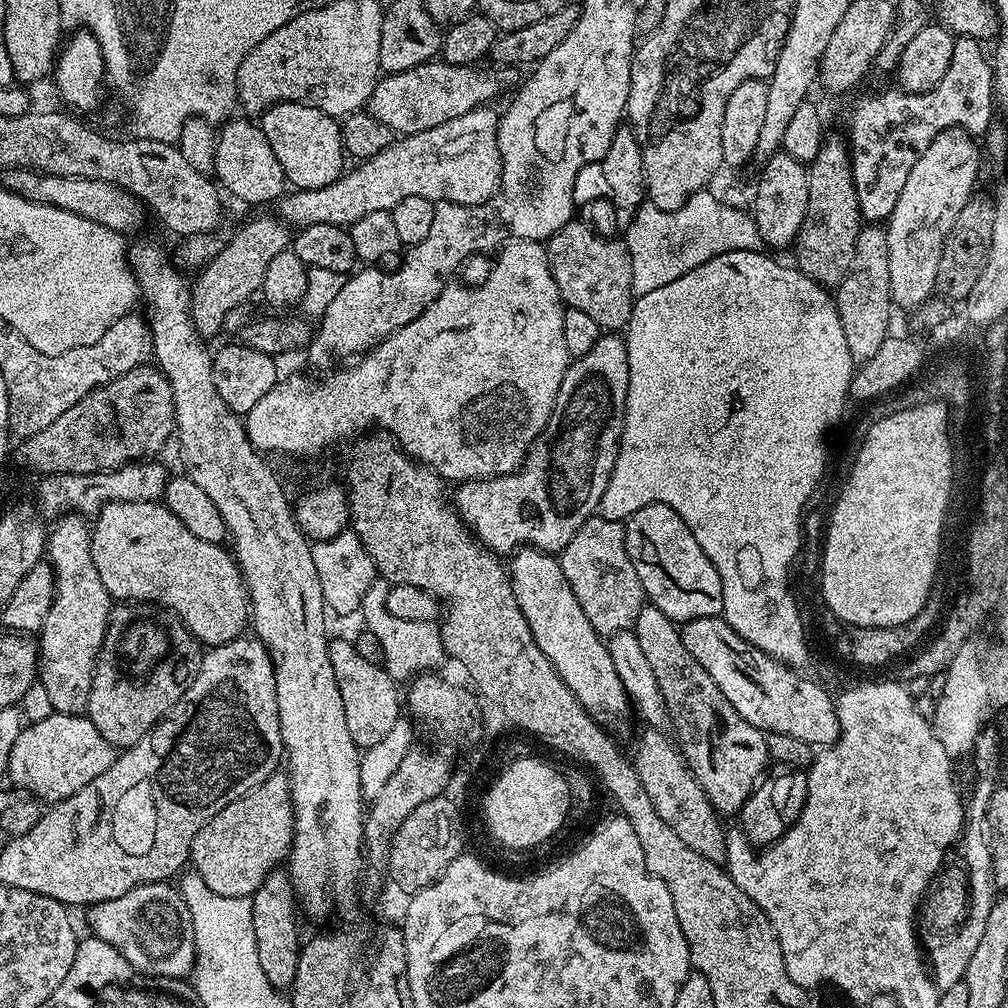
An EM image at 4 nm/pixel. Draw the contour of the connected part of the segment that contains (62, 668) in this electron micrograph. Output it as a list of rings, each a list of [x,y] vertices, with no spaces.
[[[76,514],[57,524],[60,525],[53,532],[51,529],[46,540],[46,560],[56,574],[56,593],[50,606],[50,614],[46,614],[44,627],[38,633],[38,684],[39,687],[44,687],[44,696],[48,699],[52,712],[75,716],[87,709],[96,659],[100,657],[104,645],[108,615],[112,612],[114,601],[108,595],[106,586],[102,586],[102,577],[98,575],[98,569],[94,566],[92,534],[85,517]]]

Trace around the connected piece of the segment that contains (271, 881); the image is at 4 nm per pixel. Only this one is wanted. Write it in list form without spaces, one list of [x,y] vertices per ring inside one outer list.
[[[284,870],[271,872],[264,885],[253,896],[252,921],[254,922],[254,938],[258,946],[258,962],[266,978],[277,989],[291,989],[294,982],[294,974],[298,970],[298,958],[302,947],[302,935],[296,929],[296,908],[298,912],[298,900],[294,895],[292,881],[289,873]]]

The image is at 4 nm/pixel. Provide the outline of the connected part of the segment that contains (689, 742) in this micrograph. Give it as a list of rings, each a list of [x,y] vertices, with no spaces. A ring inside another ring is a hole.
[[[645,603],[636,619],[634,631],[654,670],[668,710],[670,728],[676,731],[675,743],[681,756],[688,761],[688,769],[702,786],[717,814],[739,813],[746,798],[750,798],[765,775],[764,767],[770,764],[767,735],[750,726],[750,722],[746,722],[746,718],[726,702],[726,694],[714,686],[714,678],[694,662],[694,654],[690,654],[682,642],[677,621],[666,618],[666,614],[653,604]]]

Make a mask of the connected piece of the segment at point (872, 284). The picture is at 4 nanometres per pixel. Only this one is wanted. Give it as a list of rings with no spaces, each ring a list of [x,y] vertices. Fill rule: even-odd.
[[[879,223],[861,227],[858,242],[854,246],[854,262],[846,278],[835,289],[834,299],[838,318],[842,318],[842,334],[846,334],[846,346],[850,346],[853,361],[863,362],[878,353],[884,339],[890,336],[888,323],[892,320],[892,287],[890,286],[890,258],[888,234]]]

